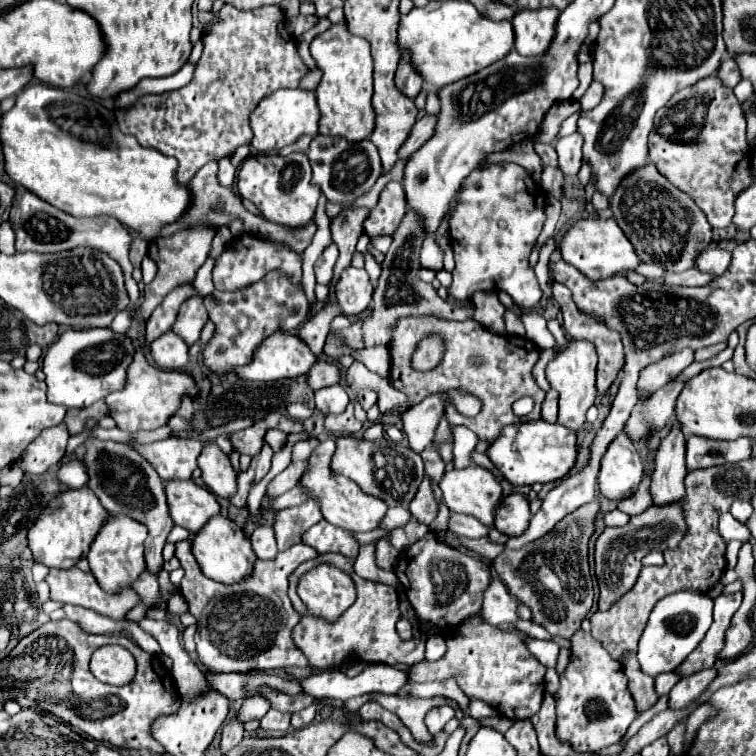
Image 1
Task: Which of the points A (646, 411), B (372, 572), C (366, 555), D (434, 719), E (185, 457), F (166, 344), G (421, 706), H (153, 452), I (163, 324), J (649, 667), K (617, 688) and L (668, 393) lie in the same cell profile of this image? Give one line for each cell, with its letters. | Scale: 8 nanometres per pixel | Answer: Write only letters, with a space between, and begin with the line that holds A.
A L
B C
D
E H
F
G
I
J
K

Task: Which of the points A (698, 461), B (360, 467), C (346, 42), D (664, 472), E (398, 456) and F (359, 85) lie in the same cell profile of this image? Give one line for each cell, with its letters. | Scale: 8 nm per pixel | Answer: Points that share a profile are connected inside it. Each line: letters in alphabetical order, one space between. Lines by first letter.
A
B E
C F
D

